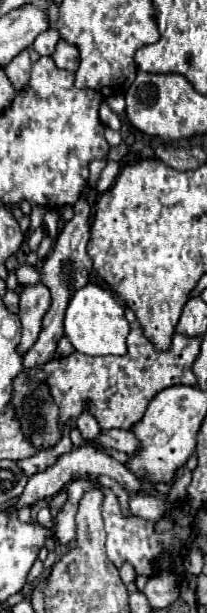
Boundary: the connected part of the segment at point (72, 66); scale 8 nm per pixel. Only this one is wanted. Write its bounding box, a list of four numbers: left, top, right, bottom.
[51,39,79,71]

